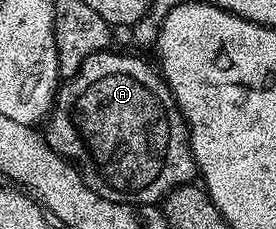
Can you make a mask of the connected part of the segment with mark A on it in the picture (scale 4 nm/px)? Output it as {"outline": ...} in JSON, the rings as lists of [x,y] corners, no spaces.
{"outline":[[[105,51],[95,53],[82,63],[74,77],[57,88],[42,132],[44,140],[58,155],[76,166],[86,187],[102,199],[123,201],[133,207],[163,202],[172,189],[195,182],[196,160],[188,142],[188,125],[172,94],[172,88],[155,68],[140,57]]]}

